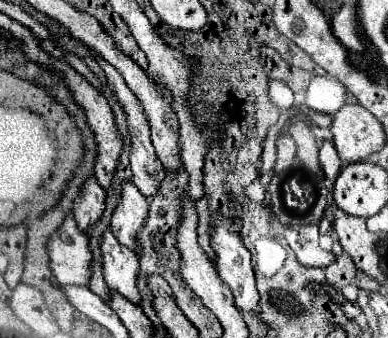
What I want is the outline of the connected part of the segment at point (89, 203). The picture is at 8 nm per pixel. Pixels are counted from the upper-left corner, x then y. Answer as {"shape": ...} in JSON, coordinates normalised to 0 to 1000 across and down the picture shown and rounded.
{"shape":[[[229,518],[209,553],[209,571],[188,595],[188,642],[209,683],[235,683],[240,660],[271,618],[271,565],[250,541],[245,518]]]}

